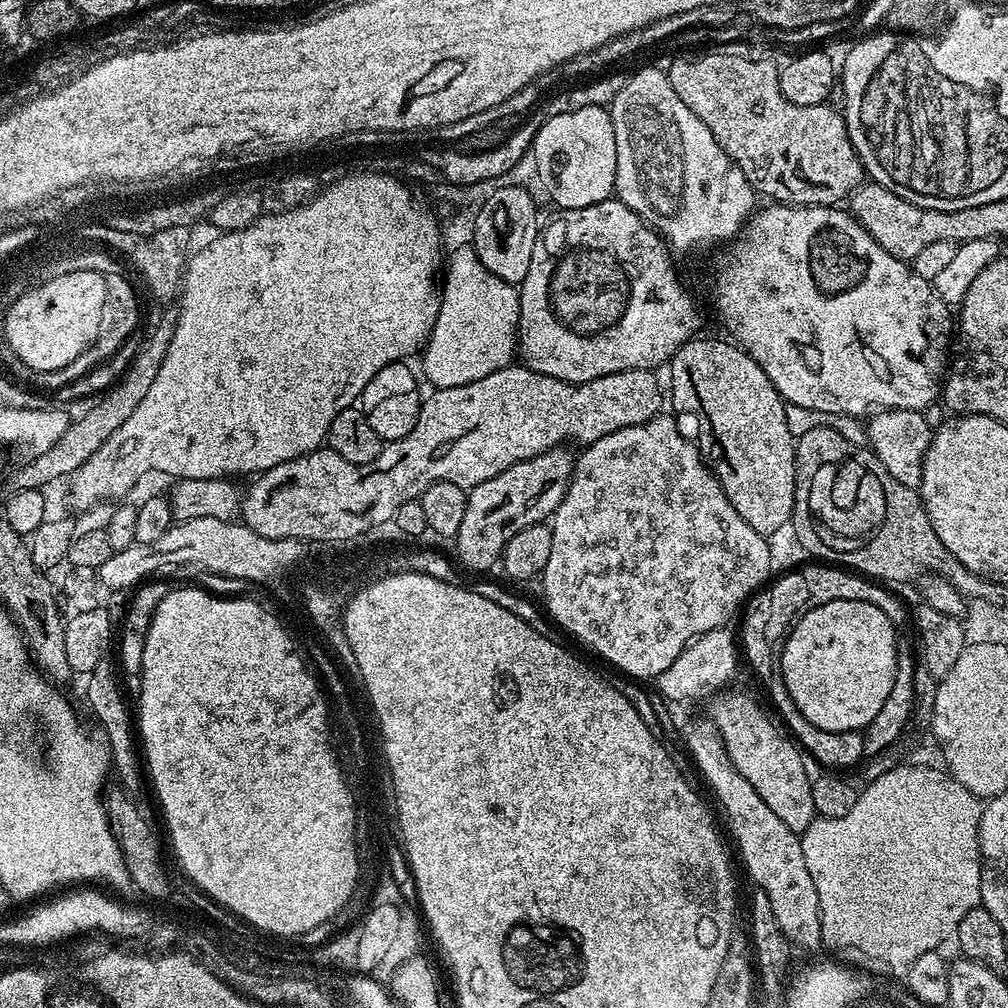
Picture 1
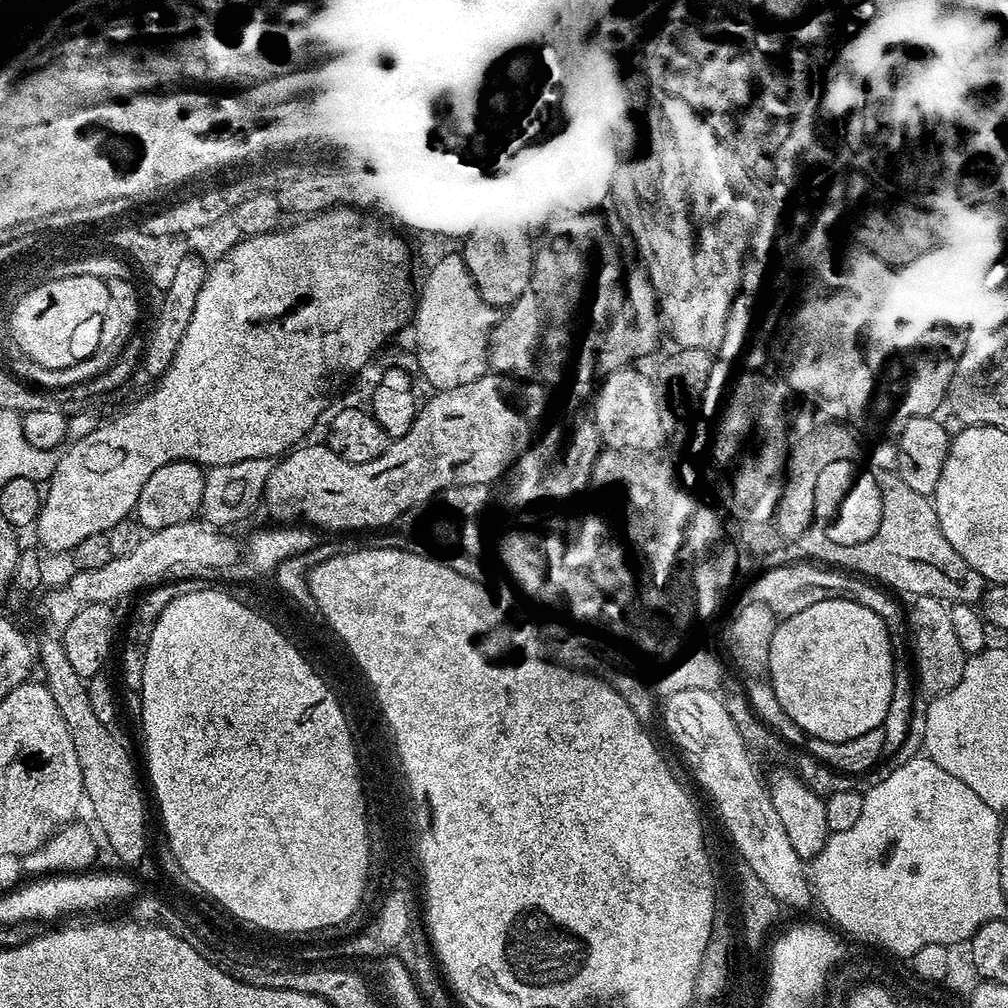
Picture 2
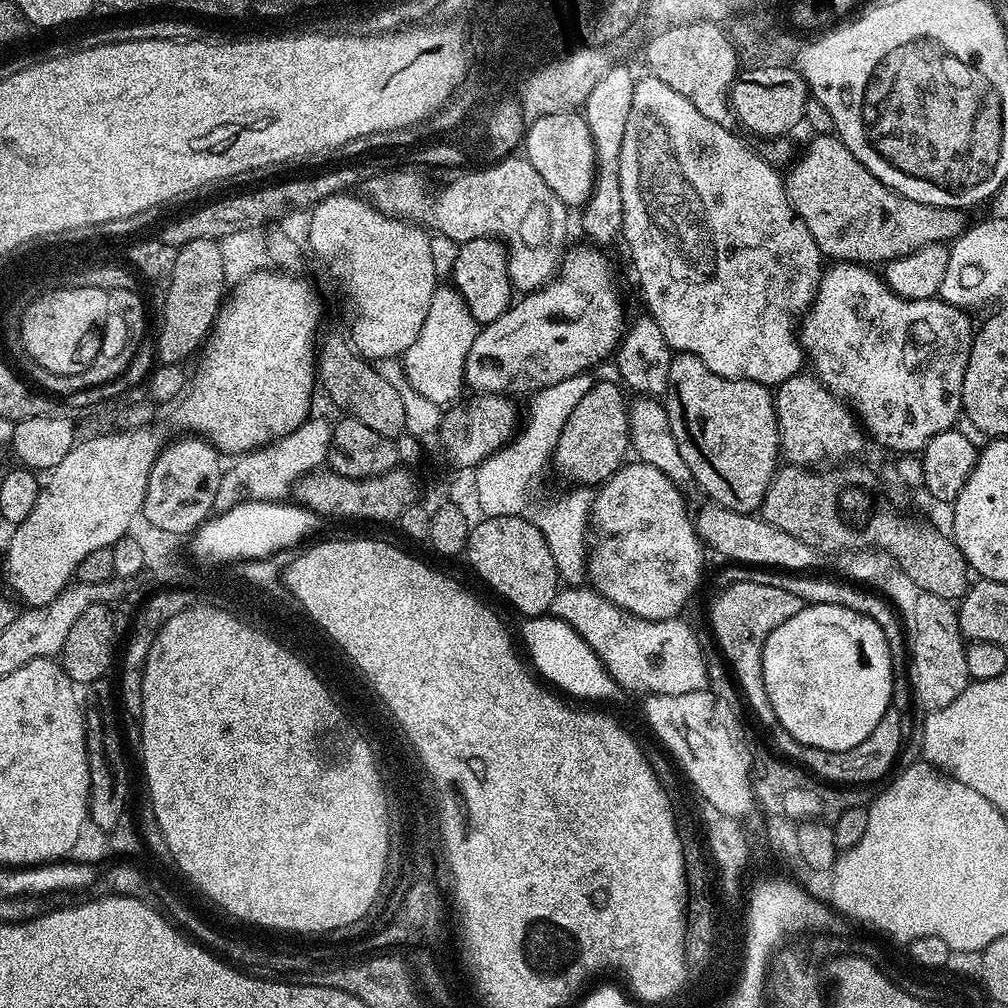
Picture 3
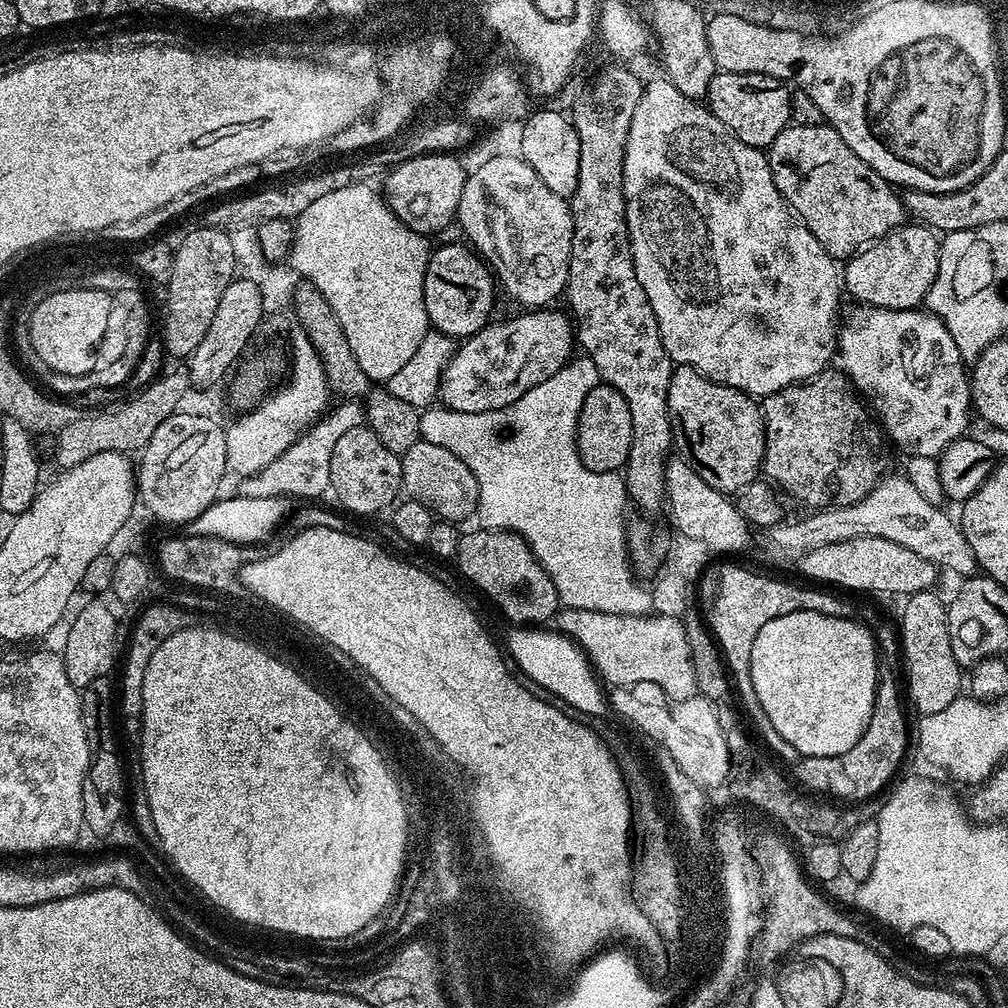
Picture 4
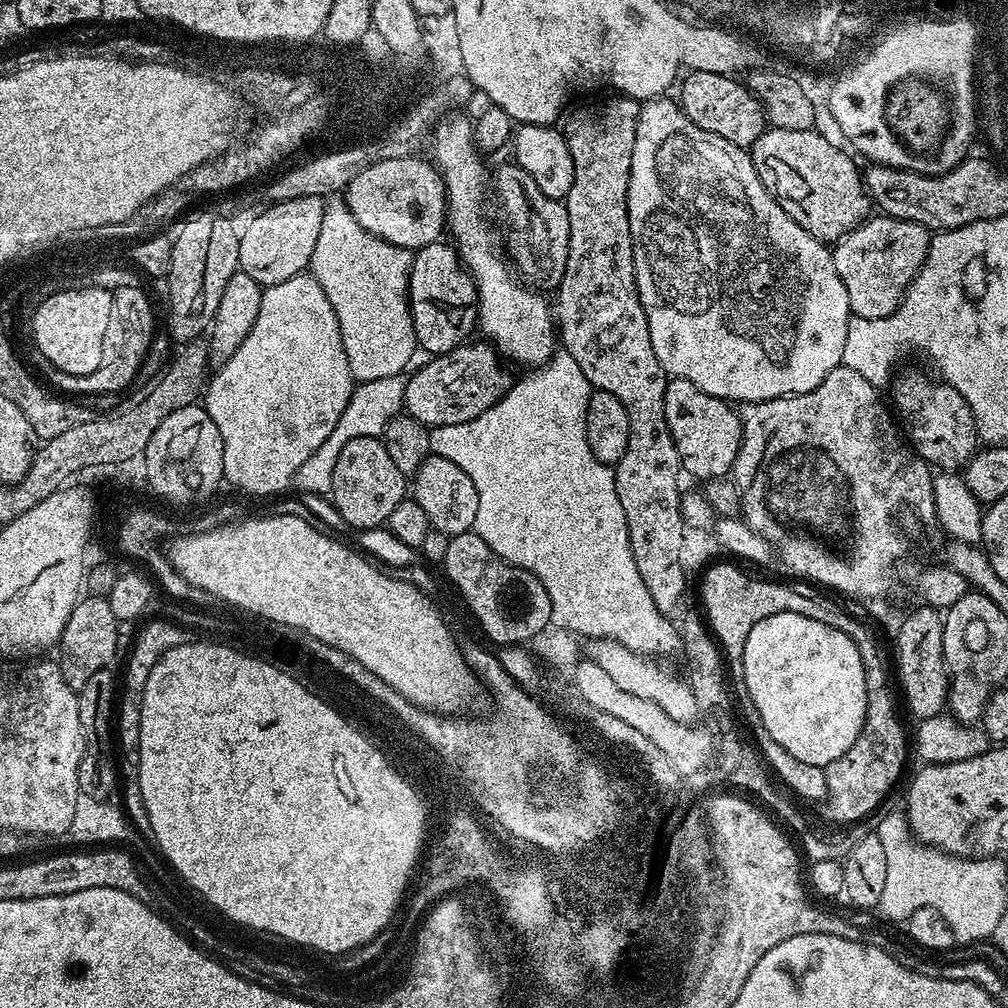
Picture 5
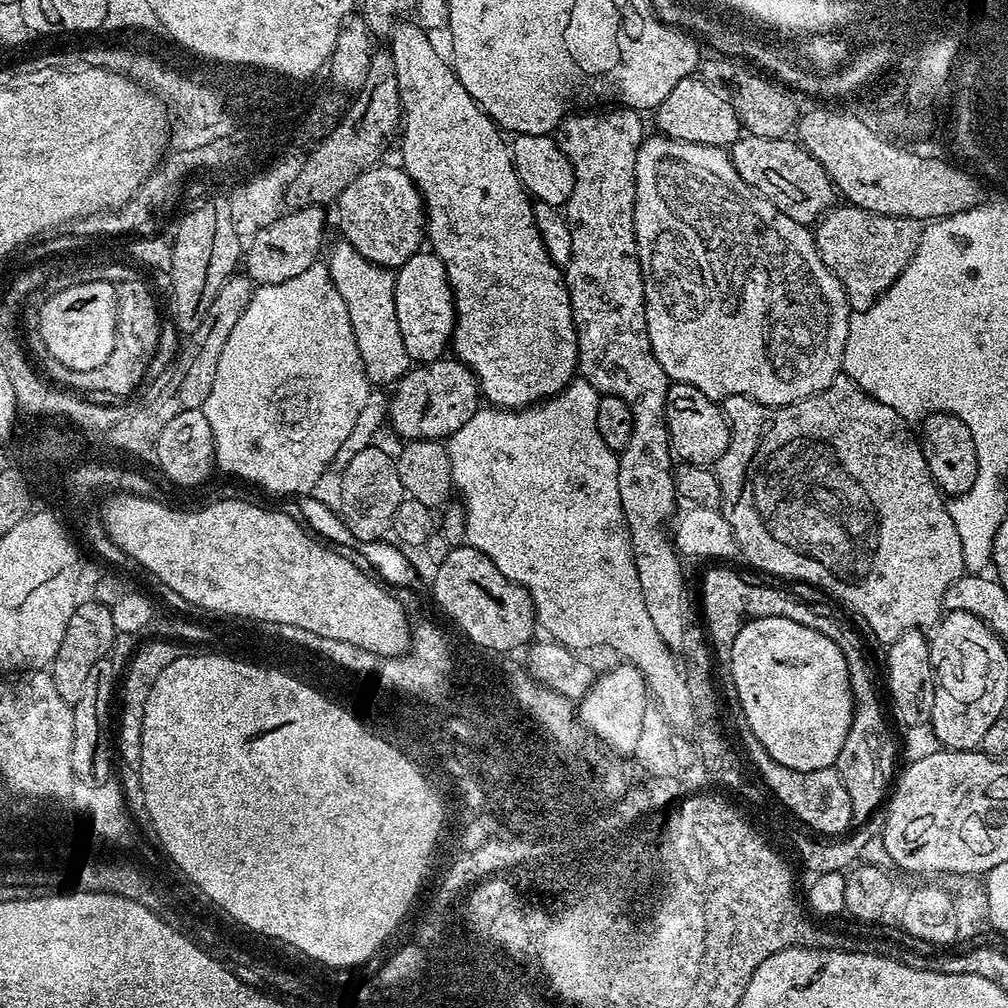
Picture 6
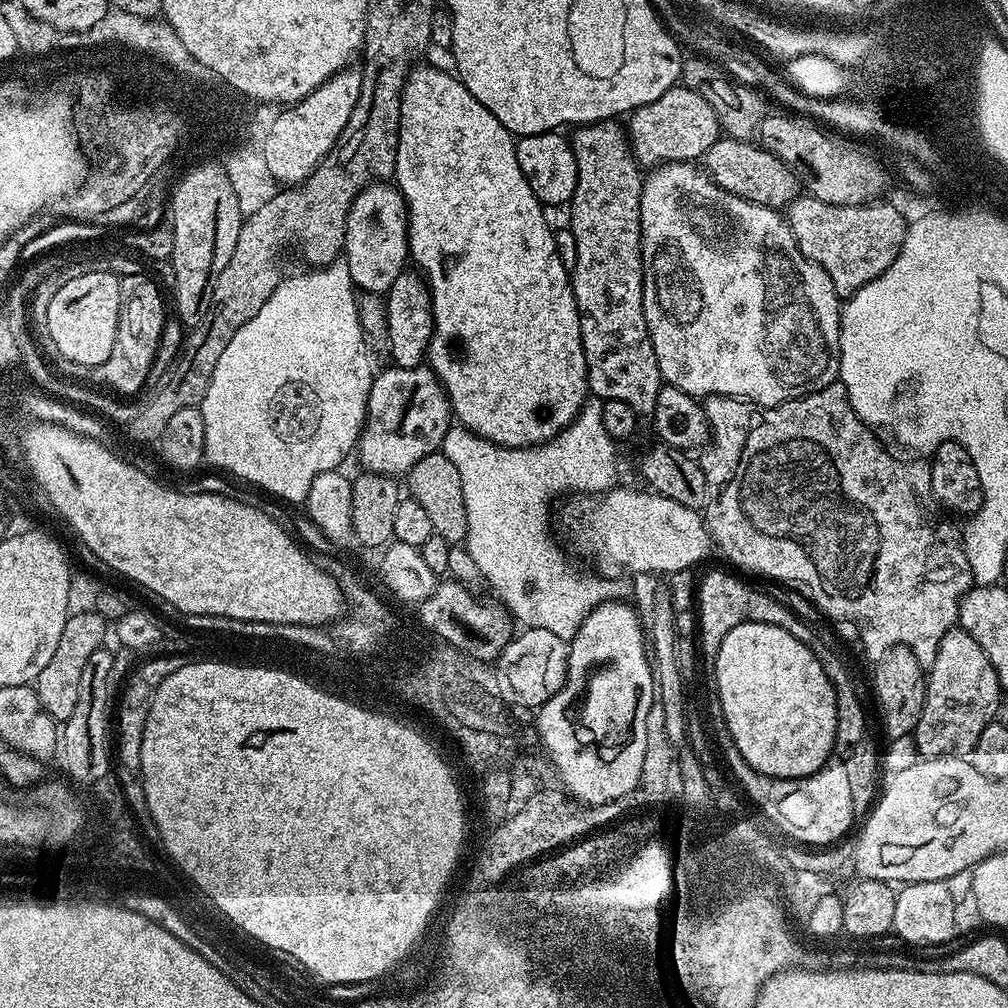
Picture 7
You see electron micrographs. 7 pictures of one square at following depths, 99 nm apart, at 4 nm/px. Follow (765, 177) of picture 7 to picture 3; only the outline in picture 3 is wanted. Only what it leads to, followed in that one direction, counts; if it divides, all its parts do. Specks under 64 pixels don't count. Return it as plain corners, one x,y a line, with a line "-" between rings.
813,135
808,149
796,160
796,165
784,176
784,189
788,201
794,211
806,222
806,230
814,234
814,242
818,242
821,257
832,262
847,262
865,266
880,266
889,260
897,260
906,254
914,254
914,250
922,250
922,246
931,244
947,245
957,240
969,227
963,211
958,208
939,208
922,202
914,202
886,186
850,150
840,141
840,137

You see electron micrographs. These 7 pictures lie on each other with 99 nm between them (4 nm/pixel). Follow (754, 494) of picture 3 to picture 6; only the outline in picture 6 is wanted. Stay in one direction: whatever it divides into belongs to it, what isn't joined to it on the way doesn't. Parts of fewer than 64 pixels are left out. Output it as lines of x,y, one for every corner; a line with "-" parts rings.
669,383
666,394
666,422
668,440
672,444
675,459
686,464
715,465
732,441
730,421
724,415
723,407
702,394
702,390
689,384

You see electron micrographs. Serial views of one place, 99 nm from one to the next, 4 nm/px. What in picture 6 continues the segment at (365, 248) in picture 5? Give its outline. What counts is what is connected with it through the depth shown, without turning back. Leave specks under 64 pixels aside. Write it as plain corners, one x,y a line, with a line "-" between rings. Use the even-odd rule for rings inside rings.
339,242
333,248
330,258
327,258
326,265
332,282
346,302
363,370
371,385
378,388
393,385
405,375
412,364
402,343
402,334
394,311
395,275
391,269
366,260
349,242
-
386,384
388,385
384,386

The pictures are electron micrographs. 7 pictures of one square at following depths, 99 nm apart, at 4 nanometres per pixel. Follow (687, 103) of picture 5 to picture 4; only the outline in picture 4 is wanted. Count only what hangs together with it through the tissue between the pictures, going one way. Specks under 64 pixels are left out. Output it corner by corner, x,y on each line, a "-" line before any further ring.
717,71
716,76
710,82
706,97
708,111
714,113
718,122
726,126
746,146
766,150
782,134
782,130
789,127
792,120
792,92
789,85
778,78
770,78
766,74
738,74
737,72

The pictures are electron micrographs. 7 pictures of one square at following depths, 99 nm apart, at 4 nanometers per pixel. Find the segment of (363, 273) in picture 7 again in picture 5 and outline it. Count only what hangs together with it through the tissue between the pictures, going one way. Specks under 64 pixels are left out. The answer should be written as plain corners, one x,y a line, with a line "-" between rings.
422,156
384,160
366,168
348,184
344,199
363,229
402,249
415,252
430,245
441,239
446,228
444,180
435,165

